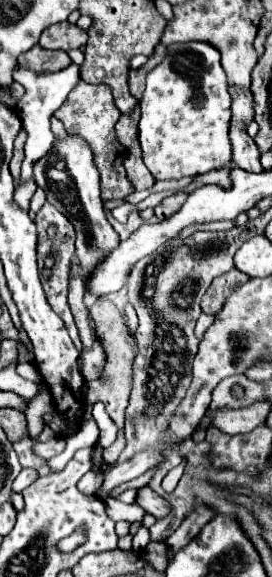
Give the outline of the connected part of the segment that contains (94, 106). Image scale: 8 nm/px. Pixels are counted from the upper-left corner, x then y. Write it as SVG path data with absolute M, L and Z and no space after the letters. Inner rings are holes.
M81 81L67 95L65 103L53 113L53 117L57 117L69 133L73 133L73 135L77 133L87 139L87 143L95 155L95 165L101 171L101 197L103 199L125 199L127 195L133 193L133 185L127 179L127 173L123 167L123 161L127 159L127 149L117 141L117 135L115 135L115 123L121 117L121 111L113 103L113 95L111 95L109 87L87 85Z

